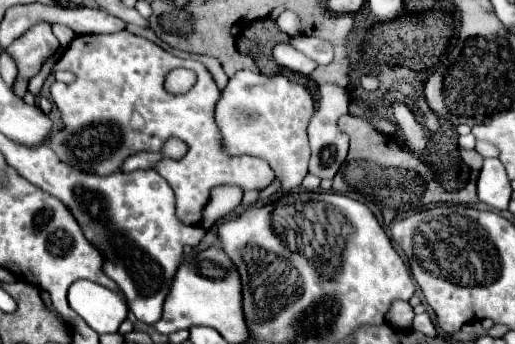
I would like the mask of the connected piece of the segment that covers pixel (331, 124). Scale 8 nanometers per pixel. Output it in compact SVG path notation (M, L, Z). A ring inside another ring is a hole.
M325 89L321 93L319 107L309 121L307 131L311 145L309 173L317 175L319 179L333 179L347 157L349 139L337 127L339 115L341 115L339 101L335 97L329 97Z

